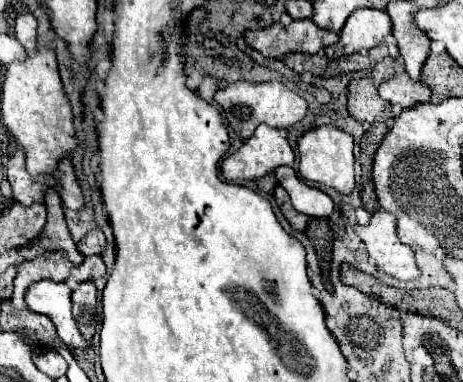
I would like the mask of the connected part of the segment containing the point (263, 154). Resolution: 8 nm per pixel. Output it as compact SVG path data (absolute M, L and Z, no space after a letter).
M261 124L235 154L223 160L221 174L231 182L257 180L279 166L293 166L293 160L287 138L277 128Z

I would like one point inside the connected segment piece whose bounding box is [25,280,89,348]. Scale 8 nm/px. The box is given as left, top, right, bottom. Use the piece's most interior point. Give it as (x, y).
(53, 299)

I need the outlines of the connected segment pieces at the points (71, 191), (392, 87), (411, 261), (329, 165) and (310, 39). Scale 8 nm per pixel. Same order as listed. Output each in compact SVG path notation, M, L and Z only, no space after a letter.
M69 156L61 158L59 168L57 168L57 176L61 178L61 184L63 184L63 188L59 192L63 204L69 210L81 210L85 206L85 200L83 200L83 192L79 188L79 182L77 182L77 176L75 176L75 170L73 170Z
M401 72L379 86L379 96L383 100L387 100L389 104L399 104L401 108L411 108L417 102L429 102L431 92L425 84L413 82L407 72Z
M377 210L367 226L355 226L355 234L365 242L369 258L375 260L377 268L397 280L415 280L419 268L409 246L401 244L397 238L395 216Z
M319 126L313 130L307 130L297 140L297 152L299 152L299 172L305 180L317 182L323 186L331 186L341 194L351 194L355 186L353 176L353 136L335 128L335 126Z
M293 20L289 26L273 24L257 32L245 32L245 42L267 58L283 58L289 52L317 54L339 40L335 32L321 30L313 20Z

